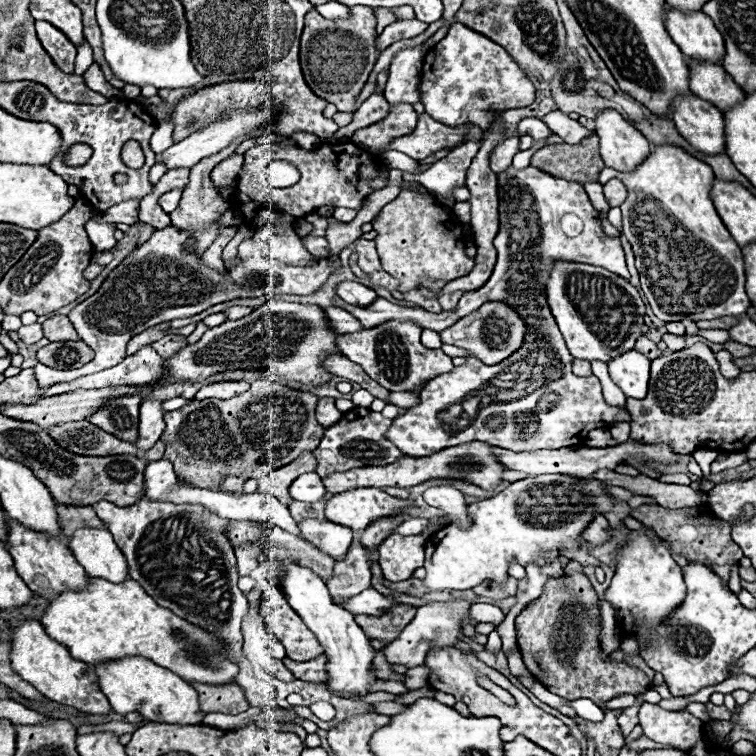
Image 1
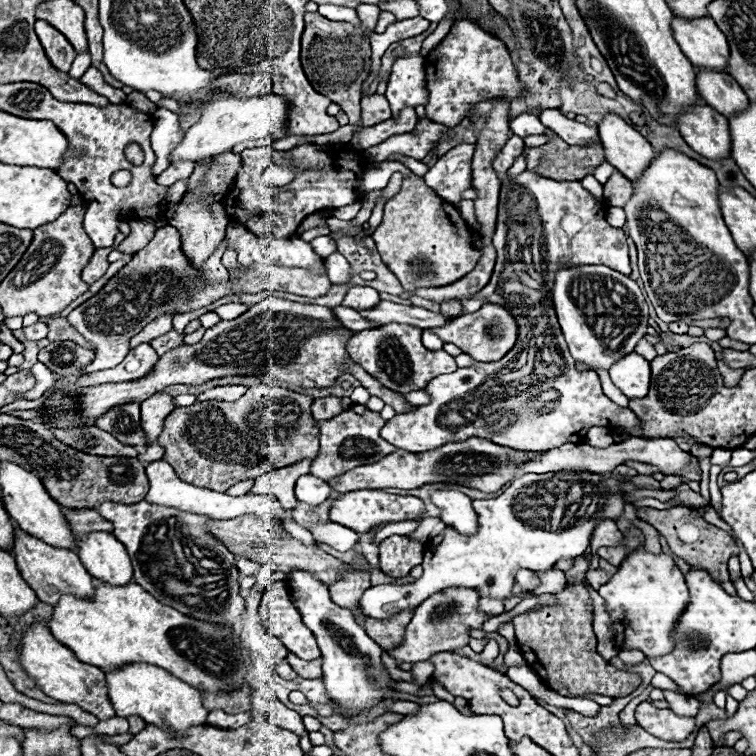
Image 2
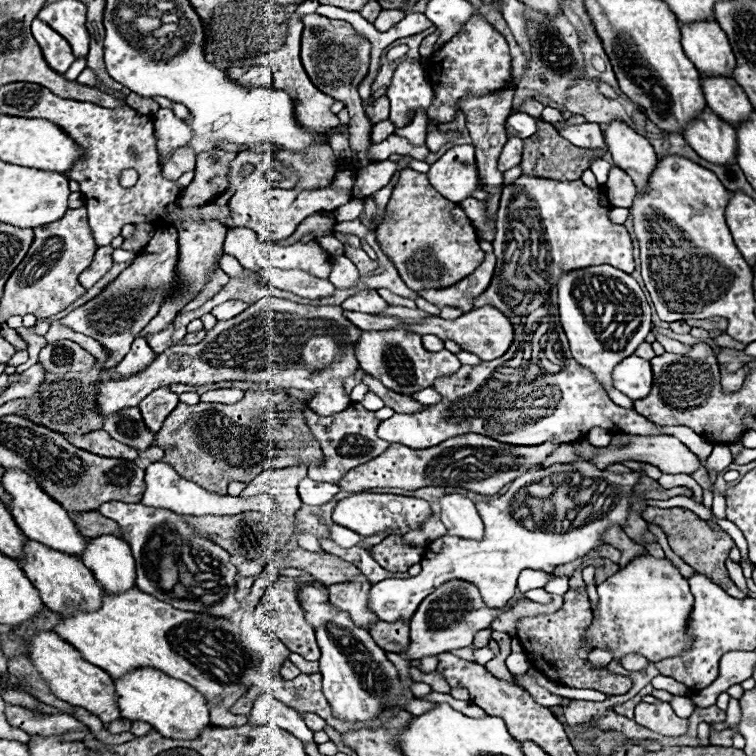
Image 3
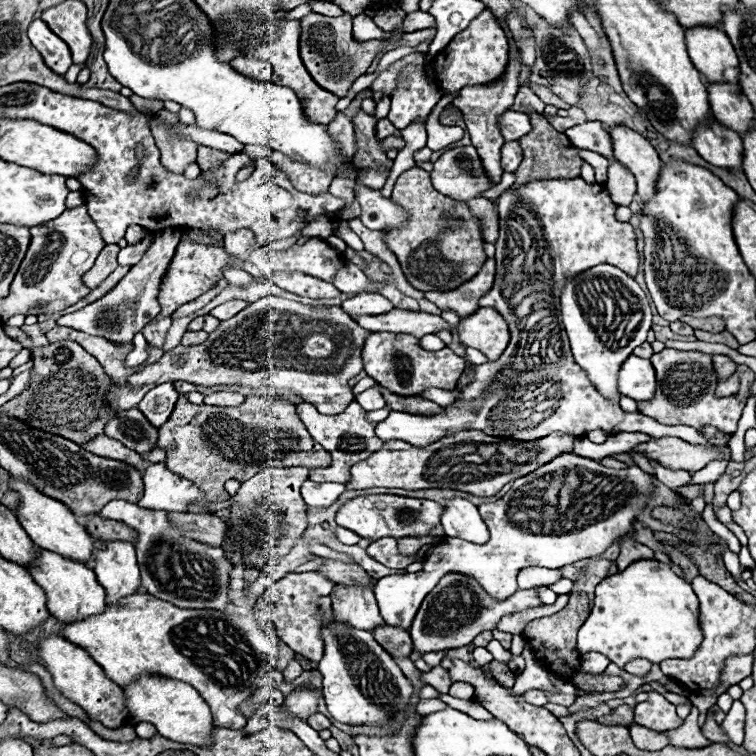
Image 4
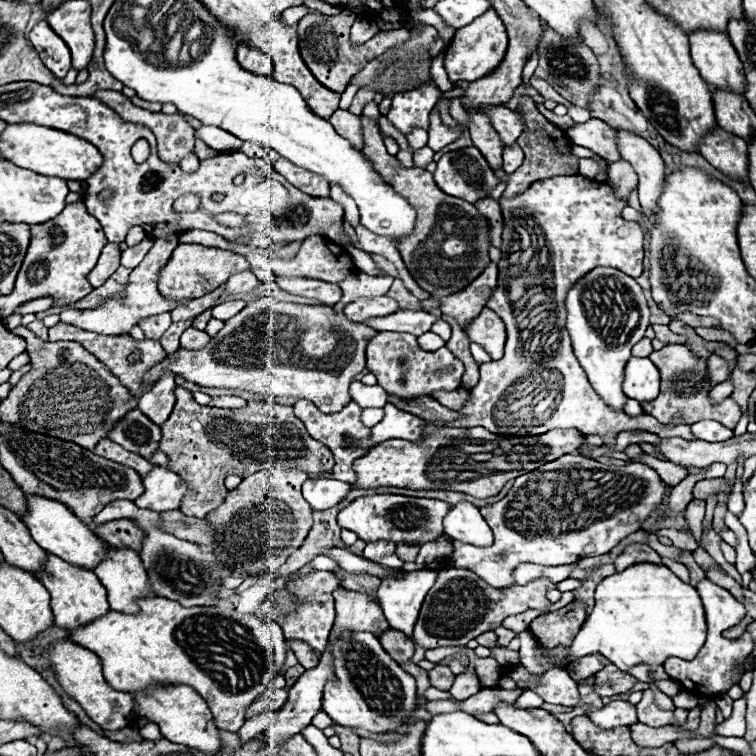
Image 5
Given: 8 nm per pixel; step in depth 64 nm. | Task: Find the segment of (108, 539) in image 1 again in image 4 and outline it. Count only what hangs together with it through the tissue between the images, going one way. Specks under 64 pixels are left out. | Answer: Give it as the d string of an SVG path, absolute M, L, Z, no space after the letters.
M96 540L96 550L88 562L96 572L98 582L106 588L106 600L116 606L122 598L142 590L140 566L134 544Z

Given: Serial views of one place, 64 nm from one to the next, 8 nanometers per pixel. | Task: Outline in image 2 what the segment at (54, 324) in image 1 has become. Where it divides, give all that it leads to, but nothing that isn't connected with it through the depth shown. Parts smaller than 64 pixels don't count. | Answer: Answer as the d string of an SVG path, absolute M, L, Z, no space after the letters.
M52 318L48 320L48 340L50 342L56 342L56 340L72 340L84 348L92 348L92 344L88 344L88 340L84 340L84 336L80 336L70 324L66 318Z

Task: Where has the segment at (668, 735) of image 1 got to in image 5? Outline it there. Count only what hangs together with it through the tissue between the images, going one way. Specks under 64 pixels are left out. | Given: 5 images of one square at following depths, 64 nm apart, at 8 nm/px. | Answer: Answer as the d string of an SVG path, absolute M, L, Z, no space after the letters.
M644 690L642 700L636 704L636 712L638 712L638 722L642 724L654 726L654 728L672 724L672 710L660 710L654 702L652 690Z

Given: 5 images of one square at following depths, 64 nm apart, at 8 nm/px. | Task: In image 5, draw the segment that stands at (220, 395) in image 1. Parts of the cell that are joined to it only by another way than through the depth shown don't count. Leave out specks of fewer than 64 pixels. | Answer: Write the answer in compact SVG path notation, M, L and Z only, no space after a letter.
M216 396L210 402L210 406L214 406L214 408L228 408L228 410L244 408L244 404L246 404L246 400L238 398L238 396Z

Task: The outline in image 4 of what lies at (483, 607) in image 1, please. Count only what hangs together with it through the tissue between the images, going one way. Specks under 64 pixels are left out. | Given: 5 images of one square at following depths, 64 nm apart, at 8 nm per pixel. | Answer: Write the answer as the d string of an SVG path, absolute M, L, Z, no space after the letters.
M572 452L562 454L536 472L514 480L514 486L504 498L478 506L490 530L490 540L484 546L458 538L444 538L438 562L432 562L430 556L418 574L392 574L380 578L378 586L374 586L380 614L386 624L408 630L424 596L448 572L474 576L488 594L504 600L516 592L516 574L526 566L562 568L582 558L600 556L620 536L632 532L636 518L652 500L654 488L654 476L636 464L616 470Z

